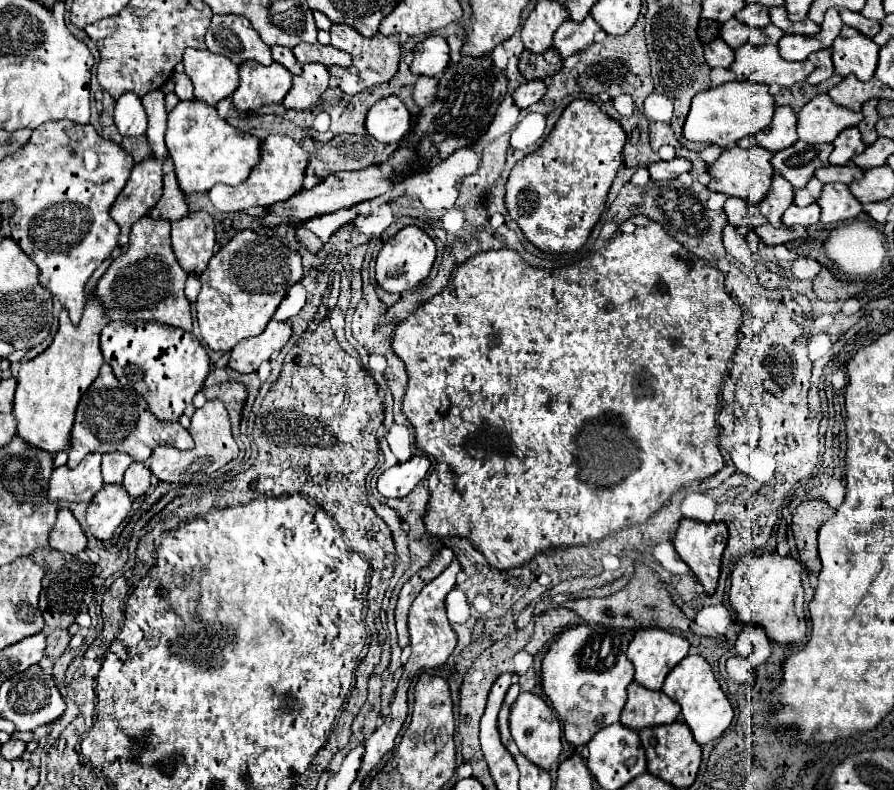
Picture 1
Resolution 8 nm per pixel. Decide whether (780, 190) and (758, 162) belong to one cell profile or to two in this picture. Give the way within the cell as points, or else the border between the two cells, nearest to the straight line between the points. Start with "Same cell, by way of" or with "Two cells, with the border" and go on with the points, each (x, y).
Two cells, with the border (749, 203), (753, 204), (753, 206), (758, 206), (761, 203), (761, 200), (767, 195), (771, 187), (771, 180), (776, 173)

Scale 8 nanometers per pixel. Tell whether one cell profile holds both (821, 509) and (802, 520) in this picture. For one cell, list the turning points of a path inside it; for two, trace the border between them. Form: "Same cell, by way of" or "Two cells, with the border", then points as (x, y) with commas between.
Same cell, by way of (811, 515)

